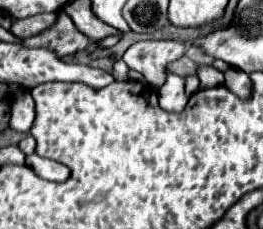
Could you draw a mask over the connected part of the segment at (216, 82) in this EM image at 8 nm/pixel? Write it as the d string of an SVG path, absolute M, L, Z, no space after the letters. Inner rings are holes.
M199 66L199 80L201 80L201 88L209 88L209 86L221 86L225 82L223 72L215 70L213 66Z

